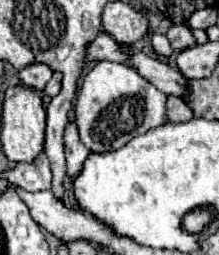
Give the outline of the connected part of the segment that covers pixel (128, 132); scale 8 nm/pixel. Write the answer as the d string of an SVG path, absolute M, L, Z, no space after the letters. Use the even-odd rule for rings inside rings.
M99 61L85 77L83 85L77 93L77 105L75 105L75 123L79 125L81 141L91 151L115 151L121 149L125 143L129 143L135 135L143 135L153 127L159 127L167 121L165 115L165 95L157 91L149 81L145 81L133 67L113 61Z

